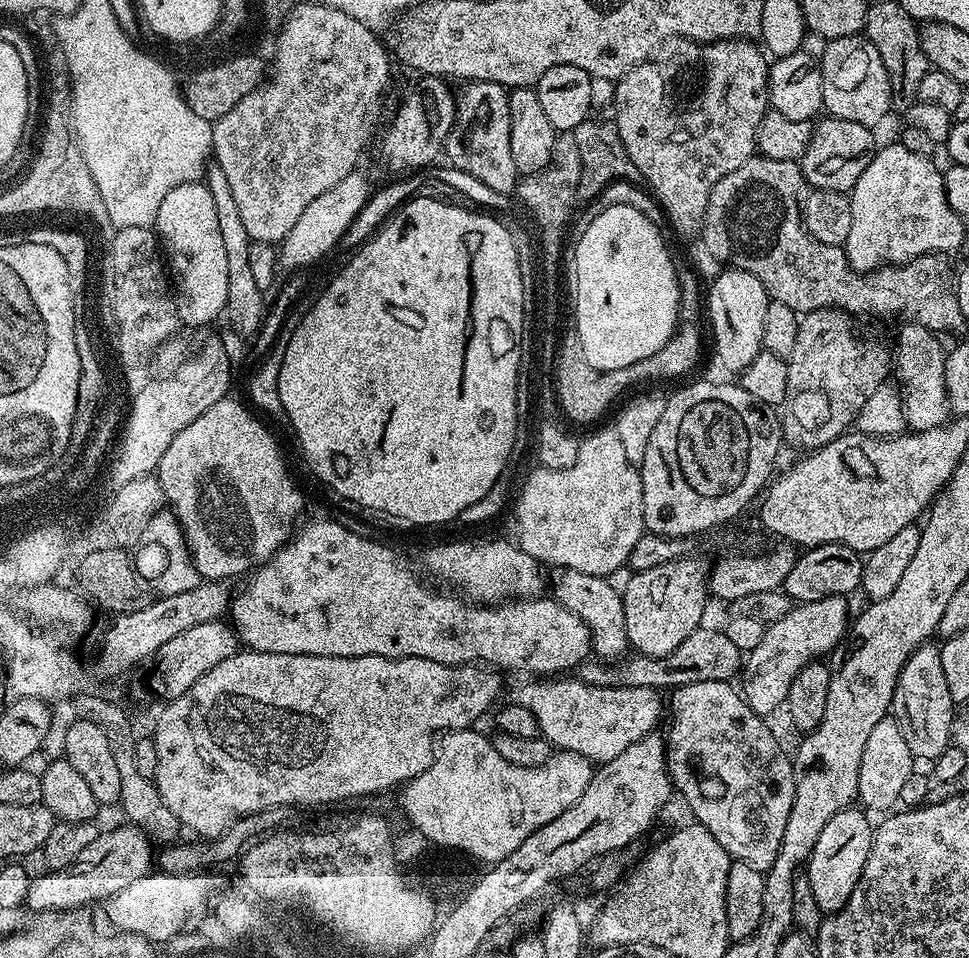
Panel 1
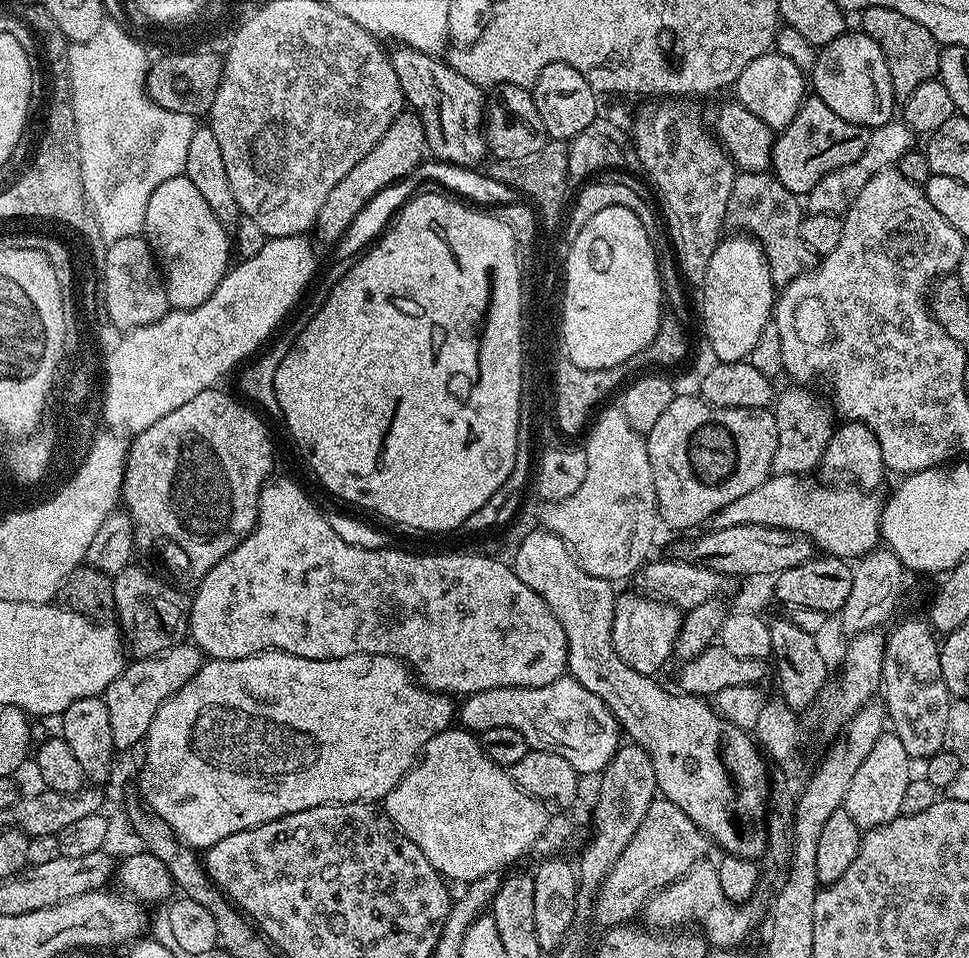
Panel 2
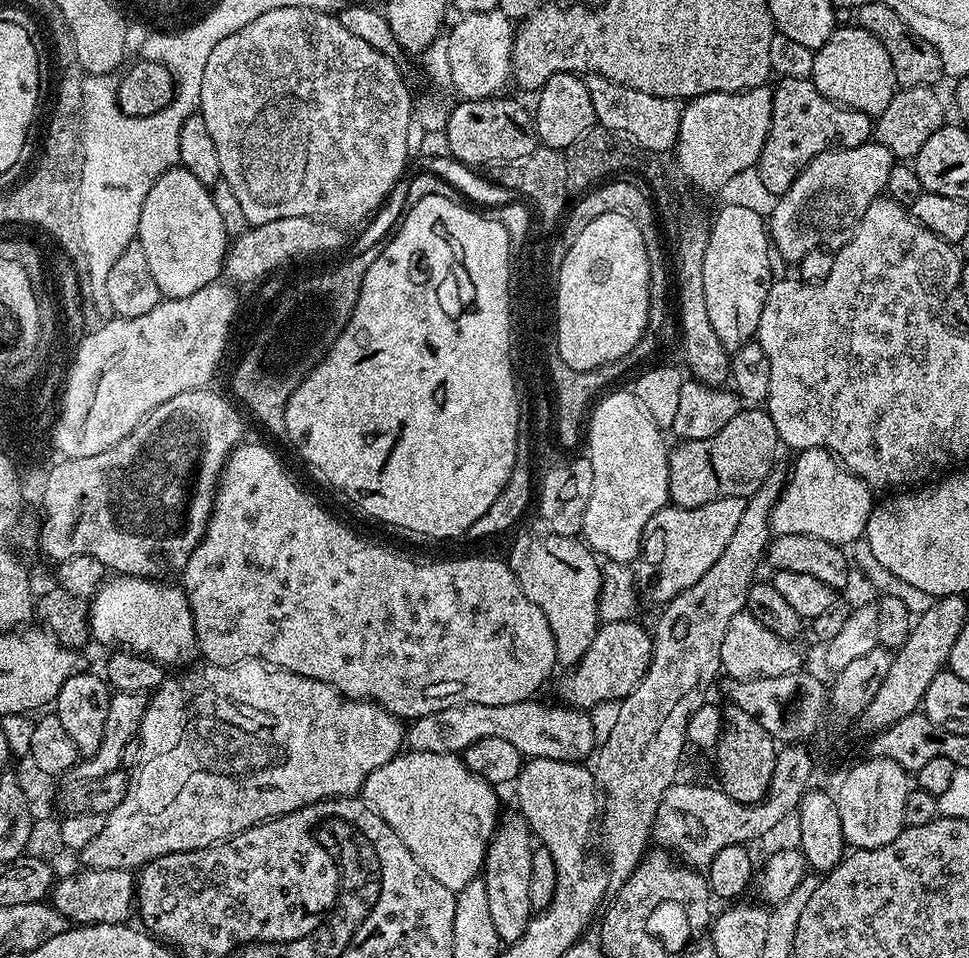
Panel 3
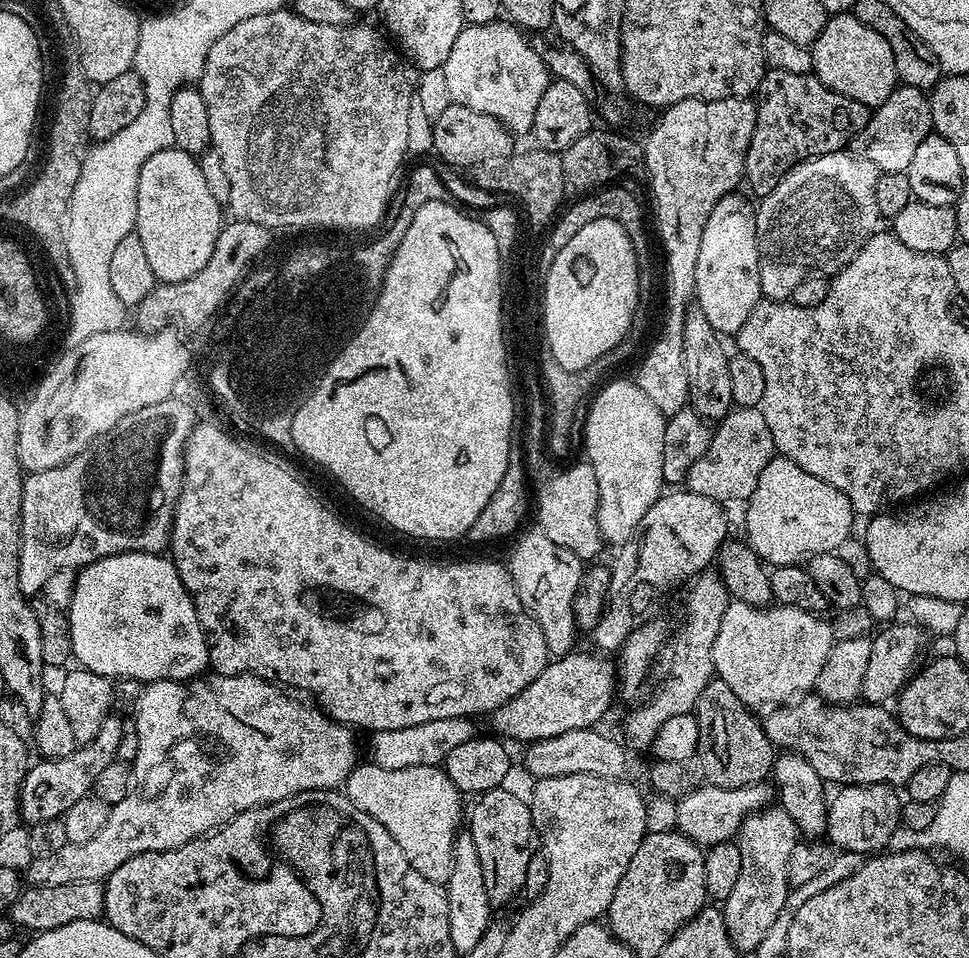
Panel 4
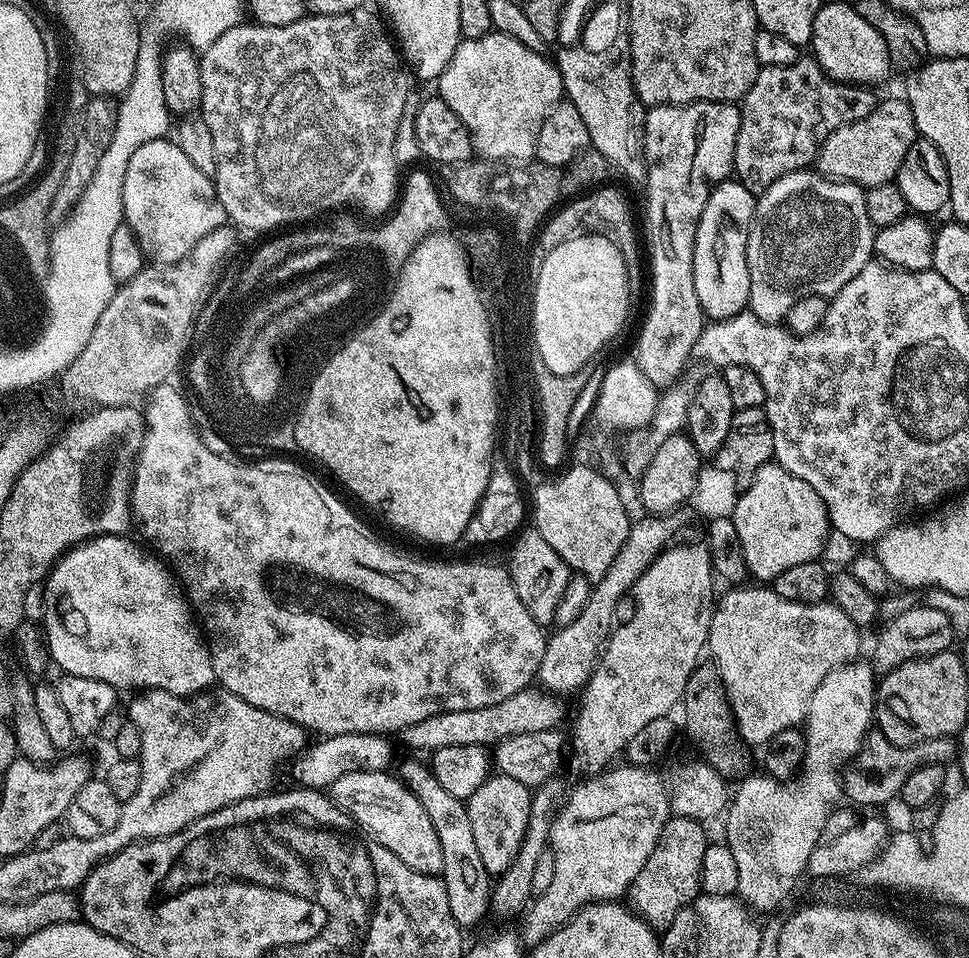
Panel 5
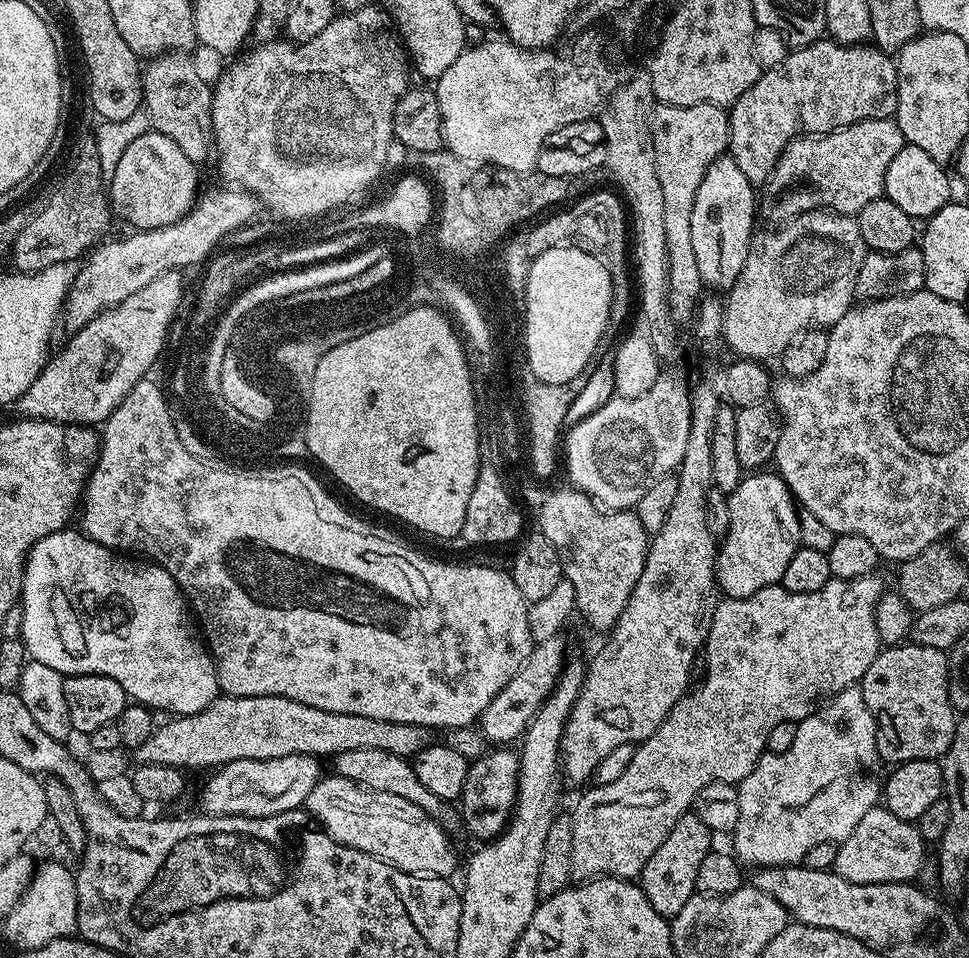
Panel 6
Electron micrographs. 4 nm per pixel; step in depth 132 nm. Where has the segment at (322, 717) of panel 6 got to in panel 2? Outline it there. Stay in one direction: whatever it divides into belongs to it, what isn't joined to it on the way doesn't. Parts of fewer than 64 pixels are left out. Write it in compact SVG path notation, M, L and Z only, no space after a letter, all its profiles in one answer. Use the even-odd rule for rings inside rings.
M635 591L617 595L612 613L612 641L614 650L626 666L638 670L643 676L652 676L667 662L673 659L676 651L676 639L680 633L681 609L668 604L665 600L656 600L647 594Z

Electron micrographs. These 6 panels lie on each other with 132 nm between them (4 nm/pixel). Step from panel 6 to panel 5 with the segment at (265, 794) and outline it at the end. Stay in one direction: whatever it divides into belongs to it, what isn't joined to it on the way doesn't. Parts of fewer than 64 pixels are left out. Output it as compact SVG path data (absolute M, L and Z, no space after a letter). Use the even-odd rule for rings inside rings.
M355 732L317 739L317 744L309 743L304 751L291 761L292 776L299 787L328 790L334 782L338 782L338 778L343 778L346 774L389 771L393 764L392 744L388 740L391 739L379 732Z

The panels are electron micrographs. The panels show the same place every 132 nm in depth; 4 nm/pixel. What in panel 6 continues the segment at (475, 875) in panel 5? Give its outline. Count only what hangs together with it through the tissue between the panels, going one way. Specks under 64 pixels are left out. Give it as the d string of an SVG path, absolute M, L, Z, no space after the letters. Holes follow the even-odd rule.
M346 750L346 754L335 756L334 764L336 764L335 775L346 778L361 788L368 789L369 792L398 794L398 798L406 798L406 802L414 802L414 806L426 810L426 814L431 816L445 832L455 834L456 831L461 831L462 817L459 811L449 801L438 798L438 794L422 786L418 774L414 774L414 766L409 757L390 754L390 750Z

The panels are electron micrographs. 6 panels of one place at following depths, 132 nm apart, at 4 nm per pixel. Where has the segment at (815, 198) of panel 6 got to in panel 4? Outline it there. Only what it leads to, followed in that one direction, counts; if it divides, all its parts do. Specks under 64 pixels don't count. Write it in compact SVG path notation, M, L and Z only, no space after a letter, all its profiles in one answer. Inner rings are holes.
M900 86L869 115L866 126L856 136L854 152L874 162L881 172L907 172L918 146L933 132L929 97L919 88Z

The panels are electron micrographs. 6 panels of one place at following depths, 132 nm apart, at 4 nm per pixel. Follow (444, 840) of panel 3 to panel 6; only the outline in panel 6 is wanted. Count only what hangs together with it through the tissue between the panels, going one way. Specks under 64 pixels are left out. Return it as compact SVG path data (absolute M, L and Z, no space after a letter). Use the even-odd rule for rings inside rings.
M335 774L325 775L310 790L310 794L304 803L306 812L313 816L315 823L330 838L334 838L340 844L356 848L359 852L365 852L393 864L398 870L408 872L411 876L439 876L441 878L451 877L451 872L456 868L456 856L448 845L449 833L445 832L431 816L426 814L414 802L406 802L406 798L398 798L398 794L382 794L381 792L369 792L366 788L350 782L346 778Z

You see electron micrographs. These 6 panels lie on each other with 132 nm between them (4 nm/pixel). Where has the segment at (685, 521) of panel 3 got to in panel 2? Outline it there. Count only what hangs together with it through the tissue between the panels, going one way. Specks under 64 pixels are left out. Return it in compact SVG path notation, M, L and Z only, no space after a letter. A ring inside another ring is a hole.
M807 475L768 477L750 494L734 498L730 506L722 506L712 517L712 528L728 526L746 526L761 524L771 528L788 528L800 532L812 541L821 553L839 556L849 562L864 556L877 547L880 535L881 497L876 494L864 494L861 500L848 504L848 500L836 488L827 488L824 484L815 484Z

